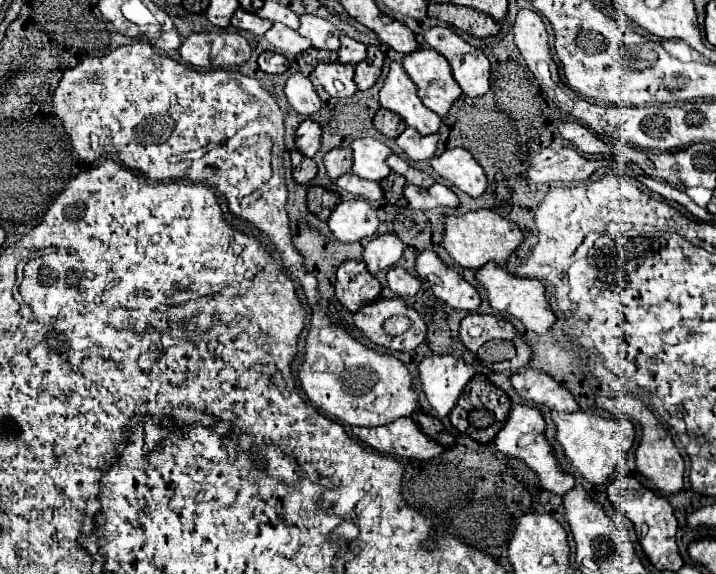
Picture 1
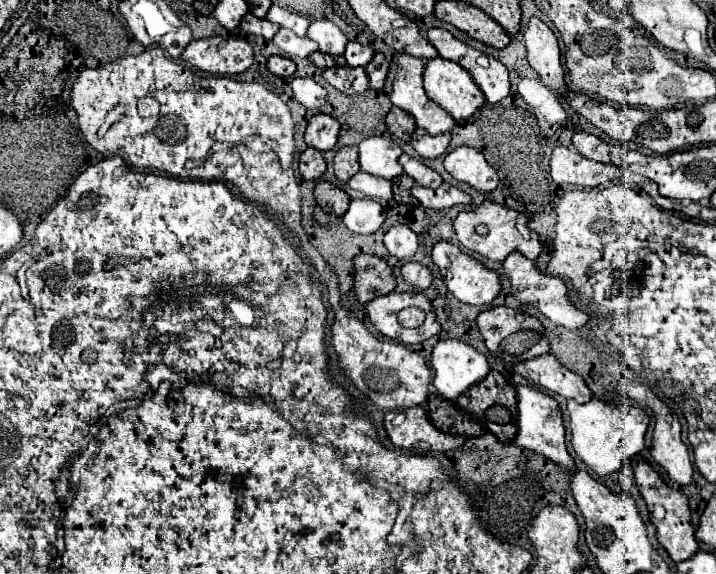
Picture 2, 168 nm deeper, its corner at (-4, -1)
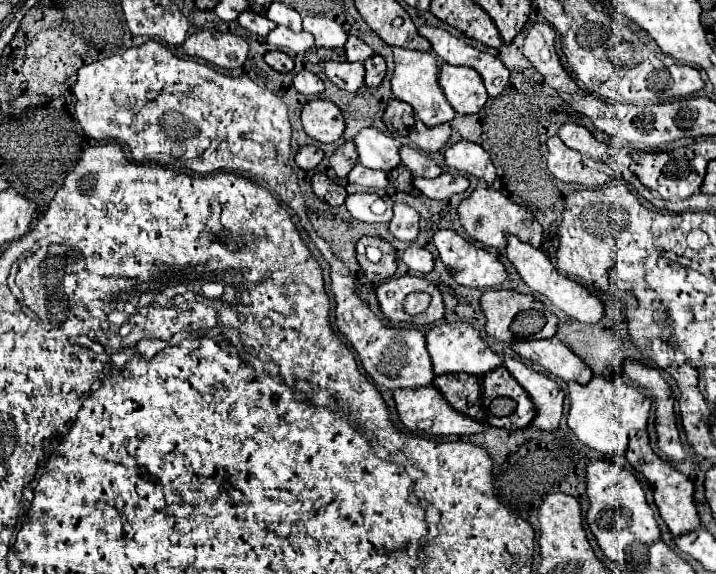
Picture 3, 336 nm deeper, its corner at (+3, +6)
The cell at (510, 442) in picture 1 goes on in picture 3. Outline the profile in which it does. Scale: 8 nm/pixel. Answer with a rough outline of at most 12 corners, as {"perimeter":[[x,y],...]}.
{"perimeter":[[516,357],[504,367],[536,405],[532,425],[556,429],[564,391],[556,381],[526,367]]}

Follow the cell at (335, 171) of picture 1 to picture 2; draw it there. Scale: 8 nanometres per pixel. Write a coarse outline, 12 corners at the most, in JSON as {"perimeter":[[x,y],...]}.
{"perimeter":[[343,146],[333,158],[335,176],[347,182],[359,172],[357,146]]}

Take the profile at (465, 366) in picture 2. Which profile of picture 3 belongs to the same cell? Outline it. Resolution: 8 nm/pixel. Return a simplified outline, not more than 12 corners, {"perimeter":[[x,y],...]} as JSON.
{"perimeter":[[470,323],[426,333],[436,375],[502,365]]}

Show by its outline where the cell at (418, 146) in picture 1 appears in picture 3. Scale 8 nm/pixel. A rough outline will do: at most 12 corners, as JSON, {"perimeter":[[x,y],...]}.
{"perimeter":[[416,123],[410,139],[422,151],[440,151],[452,133],[448,123]]}

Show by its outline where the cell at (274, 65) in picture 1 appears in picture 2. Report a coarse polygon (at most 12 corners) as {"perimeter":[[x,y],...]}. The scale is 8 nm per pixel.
{"perimeter":[[283,56],[267,60],[269,72],[281,78],[295,74],[295,62]]}

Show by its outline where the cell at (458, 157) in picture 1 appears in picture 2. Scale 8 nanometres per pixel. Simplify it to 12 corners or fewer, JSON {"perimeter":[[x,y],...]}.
{"perimeter":[[459,146],[445,156],[445,170],[479,192],[499,184],[483,154]]}

